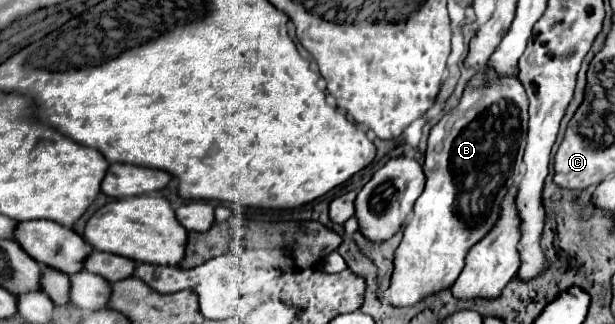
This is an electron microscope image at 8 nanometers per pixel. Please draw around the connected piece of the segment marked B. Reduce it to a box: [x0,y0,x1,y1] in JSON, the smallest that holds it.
[386,76,528,308]

